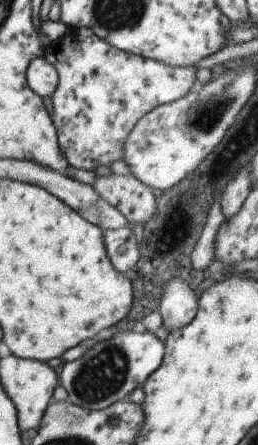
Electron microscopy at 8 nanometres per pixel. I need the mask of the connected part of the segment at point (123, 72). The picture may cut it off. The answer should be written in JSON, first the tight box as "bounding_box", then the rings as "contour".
{"bounding_box":[44,35,196,171],"contour":[[[96,35],[85,37],[76,36],[63,36],[58,40],[51,41],[51,43],[44,48],[44,58],[51,64],[57,72],[58,84],[55,93],[51,96],[51,102],[53,103],[53,112],[51,113],[52,124],[56,129],[59,145],[62,147],[66,160],[76,169],[83,169],[87,171],[94,171],[99,166],[111,167],[113,162],[122,160],[124,158],[124,145],[127,138],[131,135],[133,128],[139,123],[139,120],[143,119],[149,112],[152,112],[159,106],[171,103],[175,99],[182,98],[196,83],[196,68],[195,67],[167,67],[161,65],[155,60],[143,59],[141,56],[130,54],[129,52],[121,51],[114,48],[111,44],[105,42],[105,40],[99,39]]]}

